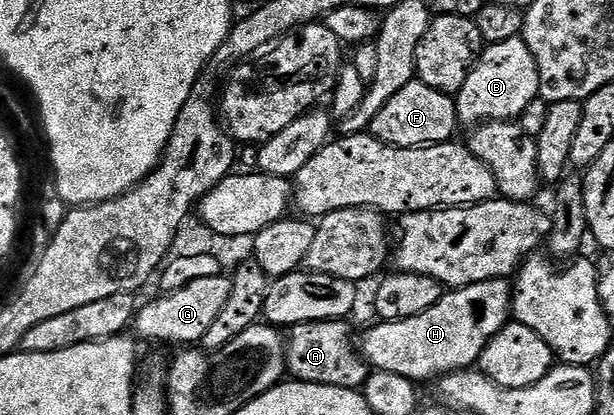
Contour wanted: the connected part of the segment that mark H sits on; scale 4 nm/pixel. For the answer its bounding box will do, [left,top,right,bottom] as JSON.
[361,277,512,383]

